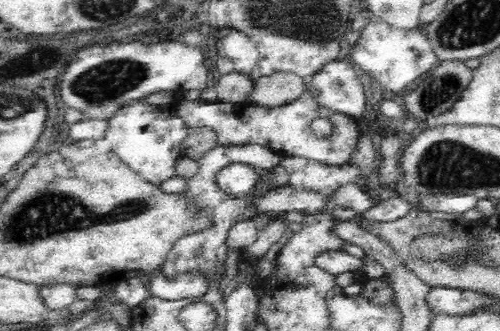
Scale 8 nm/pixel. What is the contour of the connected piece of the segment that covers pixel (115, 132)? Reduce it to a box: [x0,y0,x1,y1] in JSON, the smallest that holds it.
[104,100,189,186]

